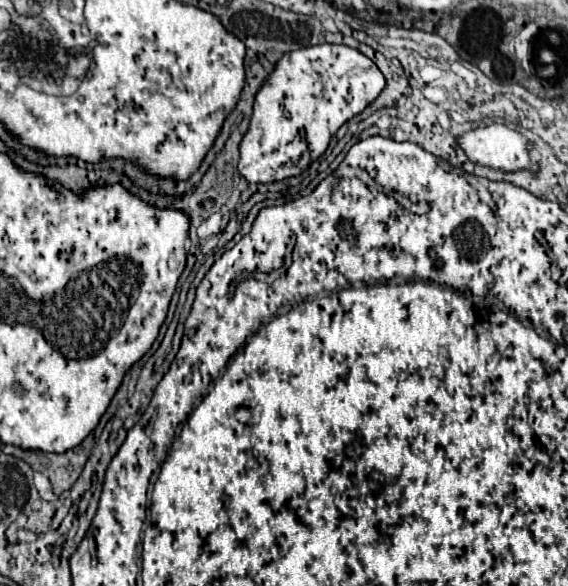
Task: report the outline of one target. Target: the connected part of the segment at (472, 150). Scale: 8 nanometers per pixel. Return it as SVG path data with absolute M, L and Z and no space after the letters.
M507 125L479 127L459 137L459 145L471 161L501 171L537 171L537 163L529 153L527 139Z

